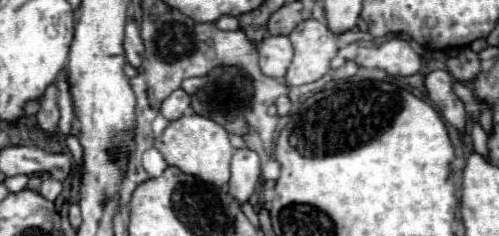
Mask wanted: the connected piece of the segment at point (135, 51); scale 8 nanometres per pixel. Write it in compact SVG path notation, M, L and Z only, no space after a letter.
M134 19L126 23L126 37L124 37L124 49L126 49L126 59L134 65L140 67L144 59L144 43L140 37L140 27L136 25Z

